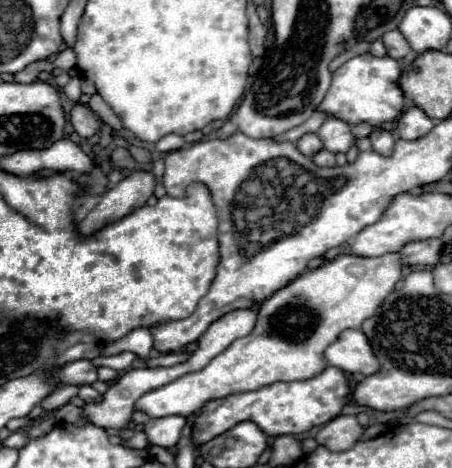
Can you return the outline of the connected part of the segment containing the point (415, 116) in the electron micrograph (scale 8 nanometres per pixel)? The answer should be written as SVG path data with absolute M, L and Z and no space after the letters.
M411 107L399 117L397 135L401 139L419 139L419 137L423 137L423 133L429 133L433 127L435 127L435 121L431 117L427 117L427 113L423 113L423 109Z

